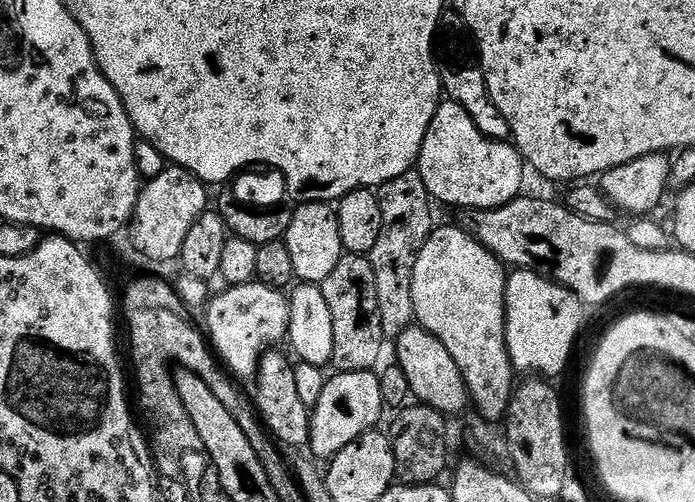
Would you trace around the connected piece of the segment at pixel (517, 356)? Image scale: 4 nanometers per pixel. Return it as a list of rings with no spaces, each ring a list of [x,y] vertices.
[[[528,268],[513,271],[506,286],[506,346],[513,369],[544,378],[558,375],[572,356],[584,311],[582,301],[555,280]]]

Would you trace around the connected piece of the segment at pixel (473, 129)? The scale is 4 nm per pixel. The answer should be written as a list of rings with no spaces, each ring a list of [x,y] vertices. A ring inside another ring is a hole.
[[[447,98],[441,99],[436,107],[434,118],[430,122],[430,130],[426,130],[426,138],[422,142],[418,169],[425,182],[426,190],[437,205],[449,204],[455,210],[473,208],[474,210],[490,210],[501,208],[517,199],[524,188],[524,172],[526,165],[523,156],[515,144],[508,140],[492,140],[478,126],[474,126],[474,118],[458,106],[458,102]]]

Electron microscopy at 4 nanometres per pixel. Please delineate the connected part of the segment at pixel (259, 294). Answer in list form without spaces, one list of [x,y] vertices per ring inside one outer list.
[[[259,282],[234,284],[225,287],[223,290],[225,292],[218,293],[217,291],[208,301],[206,307],[206,314],[208,314],[206,332],[210,337],[211,347],[233,377],[255,377],[257,370],[260,368],[262,357],[267,352],[273,351],[277,346],[280,346],[280,343],[283,345],[288,339],[288,327],[290,326],[288,296],[281,289],[271,288]]]

